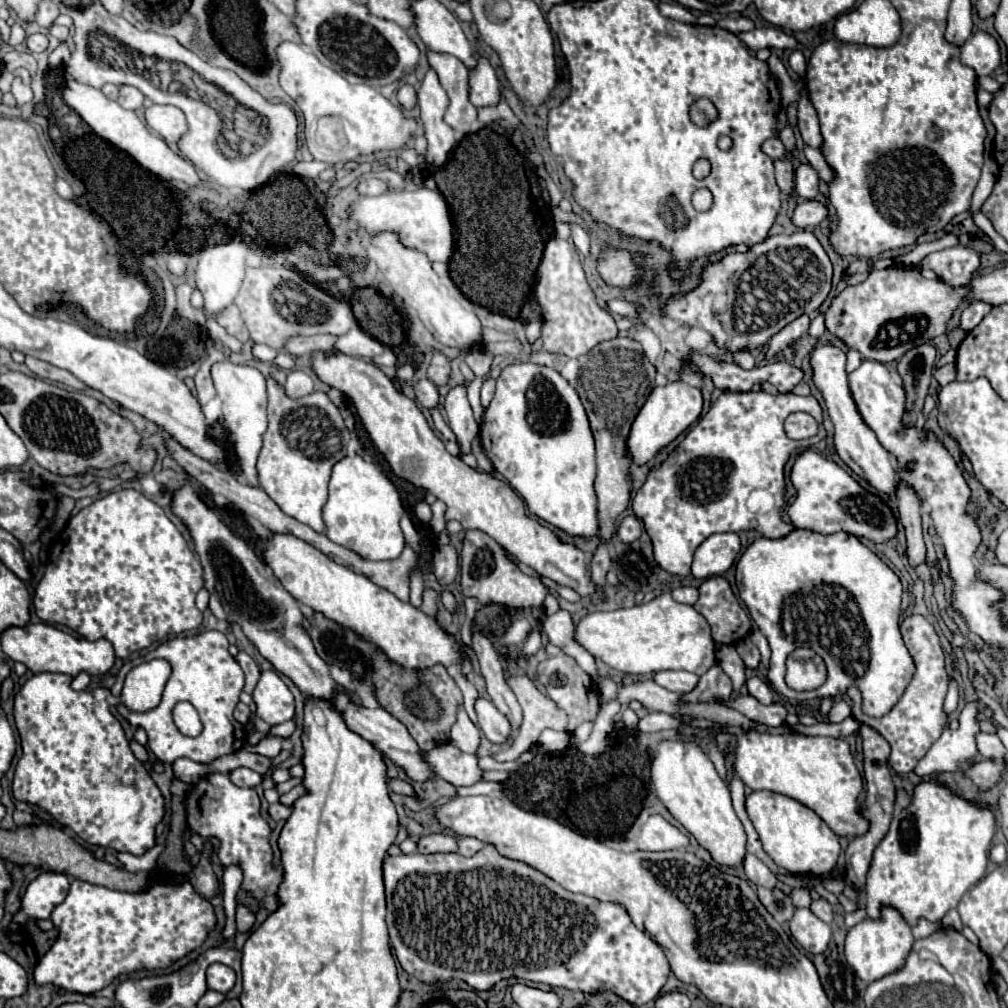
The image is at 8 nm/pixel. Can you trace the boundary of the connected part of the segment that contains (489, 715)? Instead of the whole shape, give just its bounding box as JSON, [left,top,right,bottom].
[476,698,512,744]

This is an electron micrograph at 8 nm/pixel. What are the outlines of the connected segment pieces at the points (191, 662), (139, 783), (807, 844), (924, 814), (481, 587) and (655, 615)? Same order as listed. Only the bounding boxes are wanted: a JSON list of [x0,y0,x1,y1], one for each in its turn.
[[118,630,246,762],[14,672,164,856],[746,790,840,876],[866,780,996,926],[460,530,550,608],[574,592,716,676]]

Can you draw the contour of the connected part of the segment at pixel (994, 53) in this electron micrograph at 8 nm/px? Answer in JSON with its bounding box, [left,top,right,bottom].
[960,32,1000,76]

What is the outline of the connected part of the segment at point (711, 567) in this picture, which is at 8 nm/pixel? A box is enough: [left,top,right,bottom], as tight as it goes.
[692,534,740,580]

